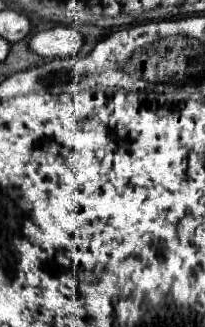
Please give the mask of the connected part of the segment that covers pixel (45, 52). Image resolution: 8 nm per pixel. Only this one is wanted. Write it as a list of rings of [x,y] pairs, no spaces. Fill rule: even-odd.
[[[57,25],[47,31],[39,31],[31,37],[29,49],[41,57],[55,59],[55,57],[71,57],[77,55],[81,49],[81,35],[77,29],[69,25]]]

